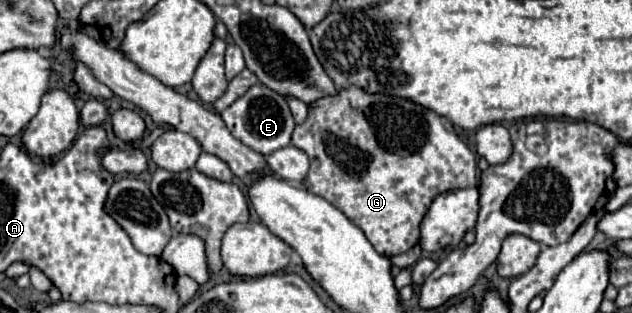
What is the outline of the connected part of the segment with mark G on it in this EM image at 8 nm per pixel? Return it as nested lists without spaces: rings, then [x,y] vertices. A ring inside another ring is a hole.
[[[349,85],[349,87],[339,87],[335,95],[325,95],[321,99],[317,99],[315,103],[309,105],[309,115],[305,119],[305,123],[297,125],[295,131],[293,131],[293,139],[291,143],[299,149],[303,149],[311,161],[311,169],[303,181],[305,189],[323,197],[325,201],[329,201],[333,207],[337,207],[339,211],[345,213],[347,219],[351,219],[357,227],[363,229],[363,233],[367,235],[367,239],[371,241],[371,245],[375,247],[377,253],[381,255],[387,255],[387,257],[393,257],[393,255],[399,255],[399,253],[405,253],[409,251],[413,245],[419,243],[419,237],[421,237],[421,221],[423,217],[427,215],[433,199],[441,193],[447,193],[447,191],[453,191],[453,189],[465,189],[465,187],[475,187],[477,185],[477,161],[475,161],[475,155],[471,153],[471,149],[459,139],[459,135],[455,133],[455,127],[453,123],[447,119],[447,117],[441,117],[437,115],[435,111],[431,109],[425,109],[409,99],[401,99],[401,97],[393,97],[393,95],[383,95],[383,93],[367,93],[365,89],[361,87],[355,87],[355,85]]]

